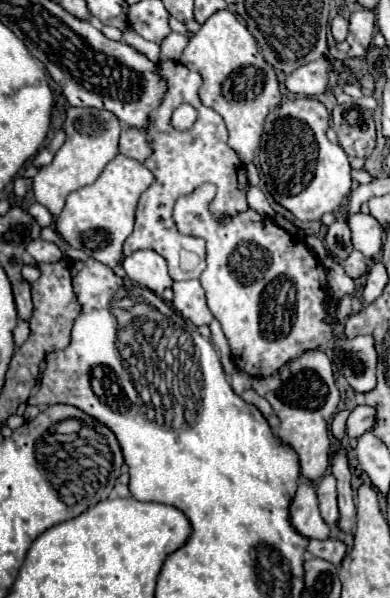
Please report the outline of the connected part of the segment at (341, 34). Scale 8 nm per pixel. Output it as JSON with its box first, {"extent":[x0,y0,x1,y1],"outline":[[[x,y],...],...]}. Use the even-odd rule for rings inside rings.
{"extent":[332,16,348,42],"outline":[[[336,16],[332,20],[332,36],[336,42],[342,42],[346,40],[346,34],[348,34],[348,20],[344,20],[342,16]]]}

